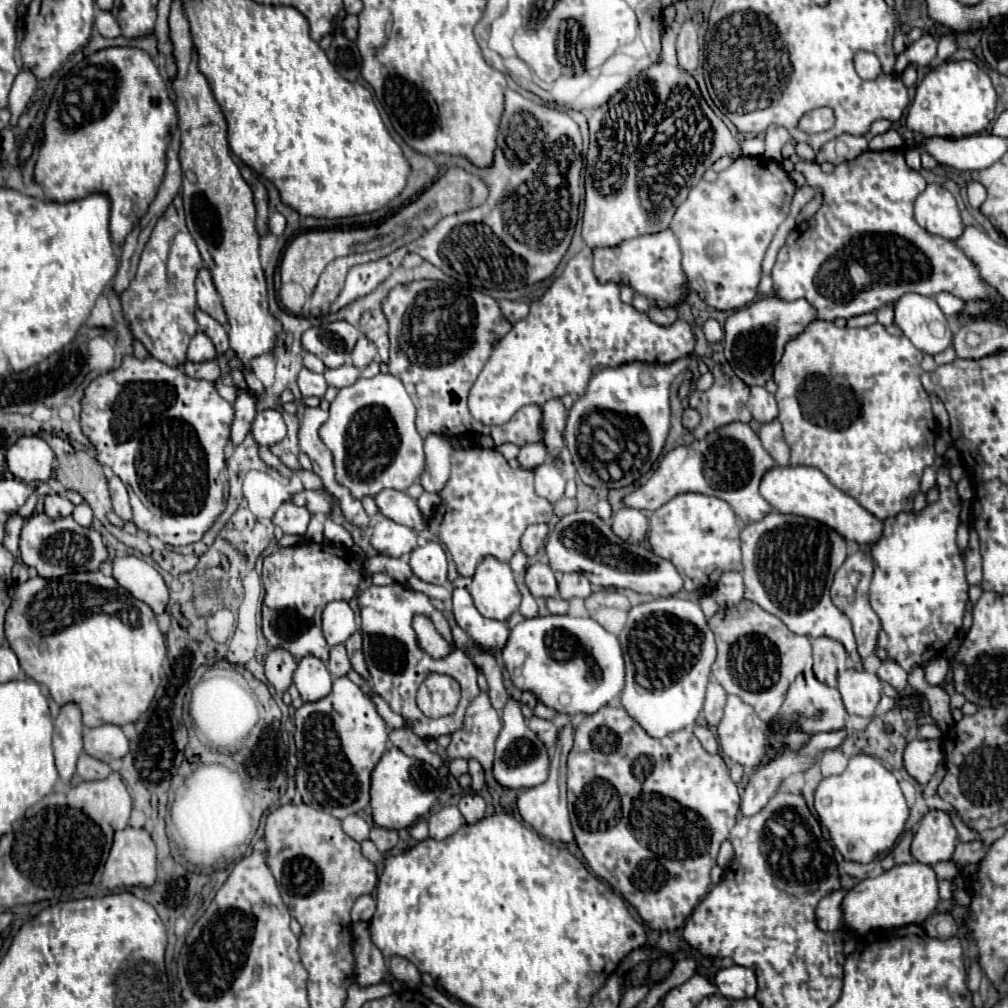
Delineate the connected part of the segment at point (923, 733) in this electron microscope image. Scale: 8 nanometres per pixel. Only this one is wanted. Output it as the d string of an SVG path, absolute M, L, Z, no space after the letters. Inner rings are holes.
M929 724L929 726L919 726L919 736L923 740L939 740L941 738L941 730L937 724Z

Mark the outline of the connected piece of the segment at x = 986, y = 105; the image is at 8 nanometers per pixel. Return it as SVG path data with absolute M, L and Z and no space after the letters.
M947 60L919 82L915 100L907 112L907 128L923 136L971 136L985 130L985 126L995 118L995 102L997 94L987 72L971 60Z

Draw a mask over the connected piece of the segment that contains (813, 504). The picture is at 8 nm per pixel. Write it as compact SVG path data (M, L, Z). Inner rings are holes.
M775 466L763 476L761 482L761 496L779 512L783 514L795 514L803 518L817 520L821 524L827 524L833 528L839 536L843 536L847 542L853 540L857 544L877 544L883 536L883 520L867 512L857 500L843 494L839 488L835 488L823 472L809 468L809 466Z

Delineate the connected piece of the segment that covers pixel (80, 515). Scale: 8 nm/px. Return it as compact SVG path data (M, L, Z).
M79 504L73 510L73 518L81 524L81 526L91 526L93 522L93 510L87 504Z

